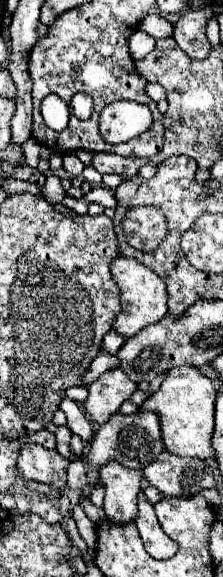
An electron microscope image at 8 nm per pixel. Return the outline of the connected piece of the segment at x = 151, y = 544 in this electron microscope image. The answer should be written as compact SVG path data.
M139 493L139 517L137 517L135 525L141 533L145 551L153 559L171 559L177 553L177 543L163 533L153 505L147 503L141 493Z

